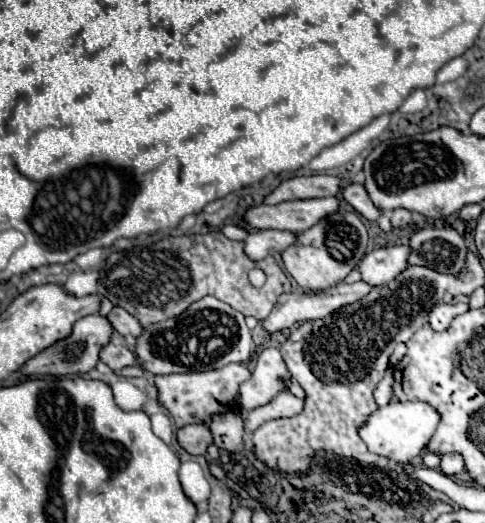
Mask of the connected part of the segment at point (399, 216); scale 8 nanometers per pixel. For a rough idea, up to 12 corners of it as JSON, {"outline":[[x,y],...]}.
{"outline":[[393,210],[391,224],[403,228],[413,222],[409,210]]}

